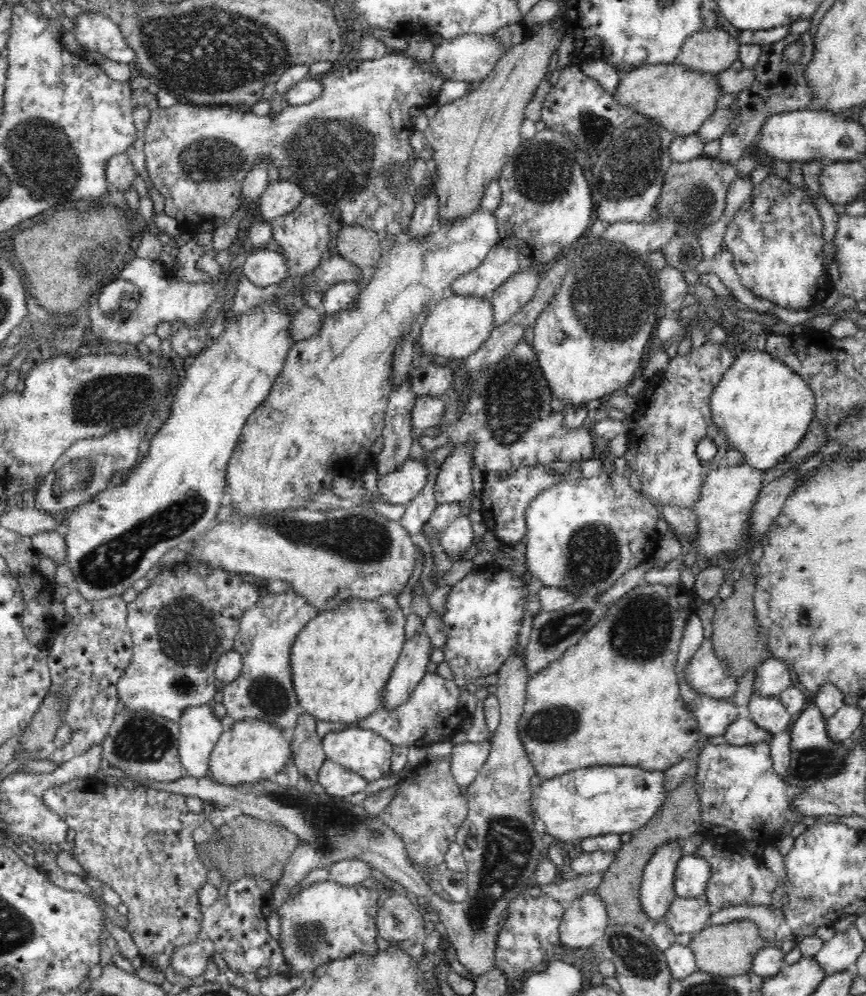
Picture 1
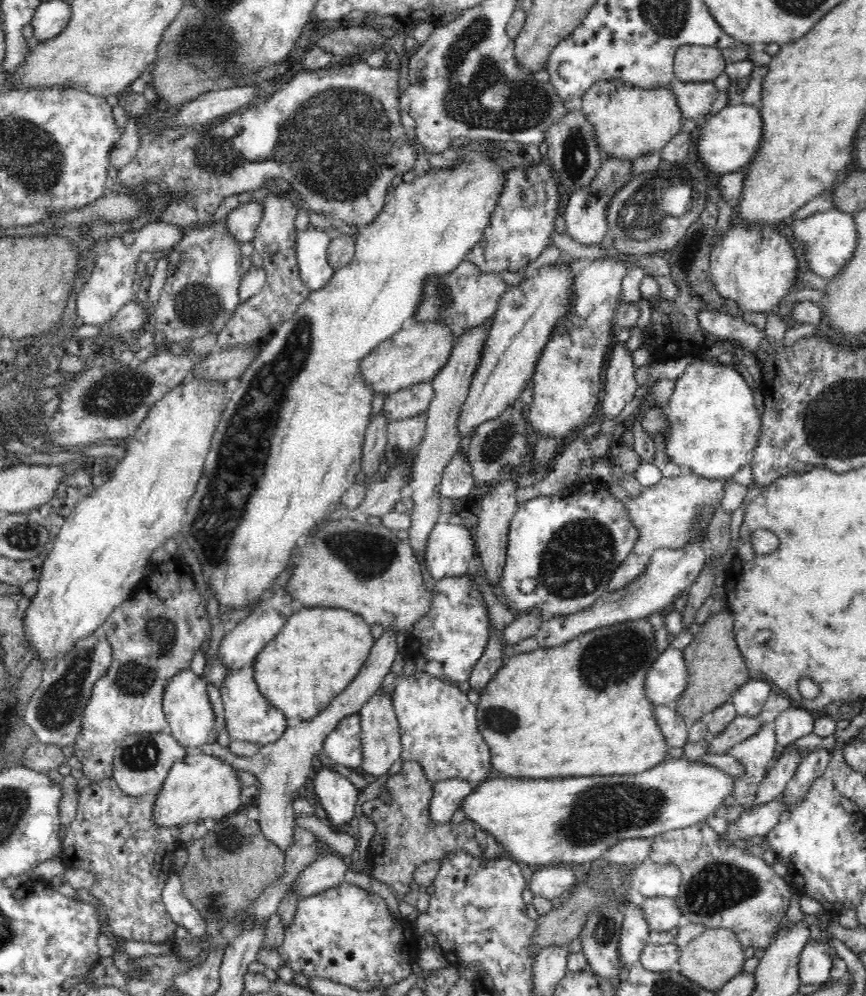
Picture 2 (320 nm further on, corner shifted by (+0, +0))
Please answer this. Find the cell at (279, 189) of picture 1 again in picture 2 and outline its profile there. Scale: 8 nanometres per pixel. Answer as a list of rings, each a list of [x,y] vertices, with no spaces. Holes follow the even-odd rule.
[[[250,201],[232,209],[224,219],[224,223],[228,232],[234,236],[234,241],[242,244],[254,238],[260,218],[262,218],[262,203]]]

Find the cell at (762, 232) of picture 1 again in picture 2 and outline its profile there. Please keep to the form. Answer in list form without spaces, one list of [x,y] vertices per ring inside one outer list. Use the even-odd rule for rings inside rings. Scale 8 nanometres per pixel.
[[[730,228],[722,233],[709,256],[712,284],[721,297],[734,301],[742,312],[772,310],[788,292],[794,289],[800,260],[788,238],[770,228]]]

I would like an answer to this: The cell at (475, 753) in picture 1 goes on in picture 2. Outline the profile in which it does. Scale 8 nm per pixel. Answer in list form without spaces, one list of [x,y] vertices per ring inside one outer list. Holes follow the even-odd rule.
[[[448,779],[433,784],[433,796],[430,798],[429,820],[434,824],[448,824],[452,814],[460,808],[464,796],[470,794],[474,784],[462,779]]]

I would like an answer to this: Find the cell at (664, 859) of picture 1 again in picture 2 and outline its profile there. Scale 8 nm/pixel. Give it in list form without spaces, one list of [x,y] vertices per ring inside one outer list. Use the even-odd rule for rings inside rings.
[[[628,905],[624,914],[620,940],[618,940],[618,955],[623,964],[621,980],[626,978],[627,972],[630,972],[630,968],[639,960],[651,931],[644,919],[645,914],[639,906]]]

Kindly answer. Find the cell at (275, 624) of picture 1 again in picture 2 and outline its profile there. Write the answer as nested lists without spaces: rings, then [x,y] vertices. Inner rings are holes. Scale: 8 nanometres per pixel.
[[[246,667],[238,672],[230,672],[219,688],[225,711],[225,728],[230,742],[241,740],[264,746],[276,742],[286,730],[286,715],[282,710],[270,705],[262,692],[258,691],[258,684],[254,681],[254,668]]]

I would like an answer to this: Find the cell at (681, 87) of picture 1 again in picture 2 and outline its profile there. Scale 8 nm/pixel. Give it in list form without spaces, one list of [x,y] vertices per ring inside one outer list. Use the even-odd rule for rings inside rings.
[[[603,80],[582,96],[580,111],[594,131],[594,139],[604,158],[630,159],[661,151],[680,133],[682,114],[670,88],[643,89],[628,81]]]

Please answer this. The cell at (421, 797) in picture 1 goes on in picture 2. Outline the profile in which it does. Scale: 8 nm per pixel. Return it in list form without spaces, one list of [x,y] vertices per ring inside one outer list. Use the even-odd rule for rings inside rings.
[[[406,761],[401,769],[386,781],[386,796],[377,796],[372,802],[363,802],[363,814],[377,825],[369,848],[369,861],[376,881],[387,884],[396,895],[404,896],[410,891],[414,872],[425,863],[441,860],[456,850],[478,858],[482,848],[476,841],[474,821],[464,819],[460,824],[434,824],[429,820],[430,798],[433,784],[426,779],[418,761]]]

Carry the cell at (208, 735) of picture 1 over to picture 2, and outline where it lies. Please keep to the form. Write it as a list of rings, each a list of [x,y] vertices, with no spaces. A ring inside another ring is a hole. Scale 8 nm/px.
[[[190,668],[176,672],[169,680],[166,680],[162,706],[166,720],[171,728],[171,735],[184,747],[198,748],[206,742],[216,742],[216,722],[214,721],[214,710],[210,705],[208,693],[206,692],[206,680],[192,671]]]

